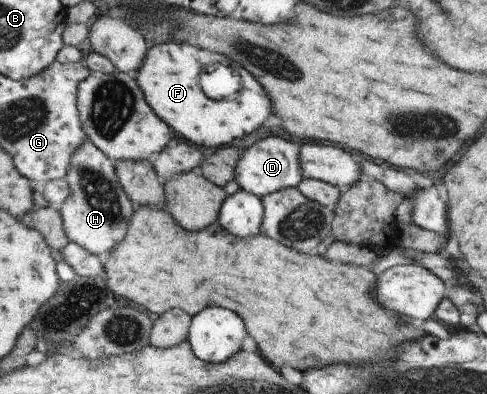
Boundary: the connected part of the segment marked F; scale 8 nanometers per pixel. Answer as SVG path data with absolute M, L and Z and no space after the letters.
M168 42L156 44L148 50L144 66L138 70L137 80L144 92L146 102L154 109L162 120L165 120L174 132L202 149L214 149L229 146L234 140L242 140L262 126L274 122L272 116L272 98L260 84L260 80L248 72L242 64L232 62L232 66L244 78L242 90L232 96L232 100L214 100L204 96L200 86L200 72L204 66L212 63L228 65L229 62L222 54L208 52L196 48L192 44Z

